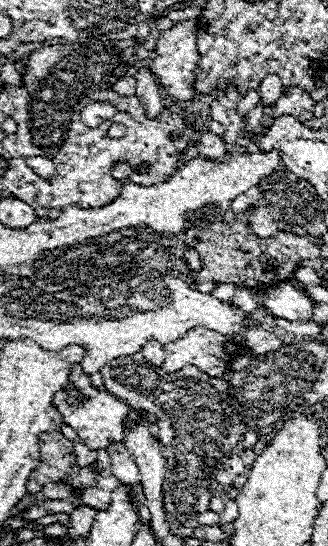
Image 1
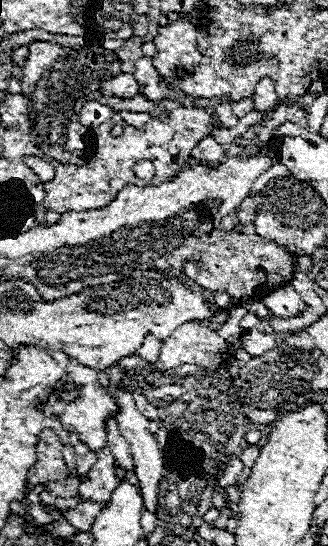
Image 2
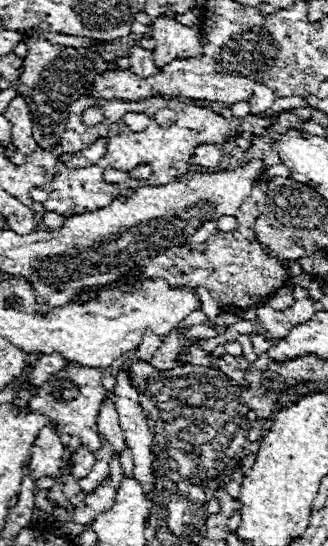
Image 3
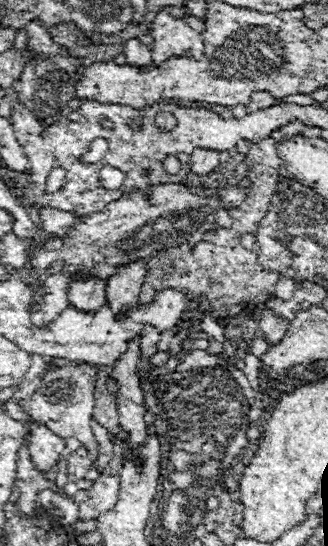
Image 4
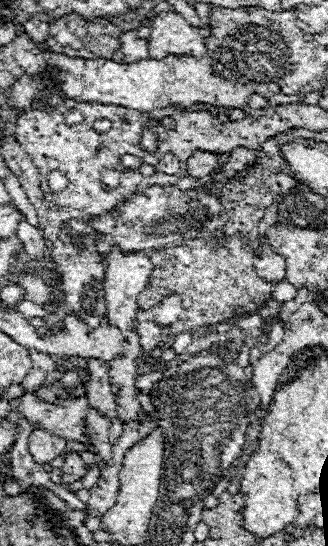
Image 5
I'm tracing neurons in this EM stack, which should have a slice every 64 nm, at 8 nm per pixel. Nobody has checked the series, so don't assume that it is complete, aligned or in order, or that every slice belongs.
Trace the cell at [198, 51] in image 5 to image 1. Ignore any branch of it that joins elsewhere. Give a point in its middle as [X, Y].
[177, 58]

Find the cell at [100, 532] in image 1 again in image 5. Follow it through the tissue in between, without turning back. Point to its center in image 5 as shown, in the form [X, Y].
[141, 472]

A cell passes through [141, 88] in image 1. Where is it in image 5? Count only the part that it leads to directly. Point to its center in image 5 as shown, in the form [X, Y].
[134, 48]

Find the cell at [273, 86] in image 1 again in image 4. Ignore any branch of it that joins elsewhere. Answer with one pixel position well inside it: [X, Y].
[260, 100]

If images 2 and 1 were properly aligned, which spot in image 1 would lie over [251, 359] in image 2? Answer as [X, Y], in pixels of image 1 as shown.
[251, 359]

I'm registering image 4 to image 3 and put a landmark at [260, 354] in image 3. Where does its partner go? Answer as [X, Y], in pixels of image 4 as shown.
[260, 354]

